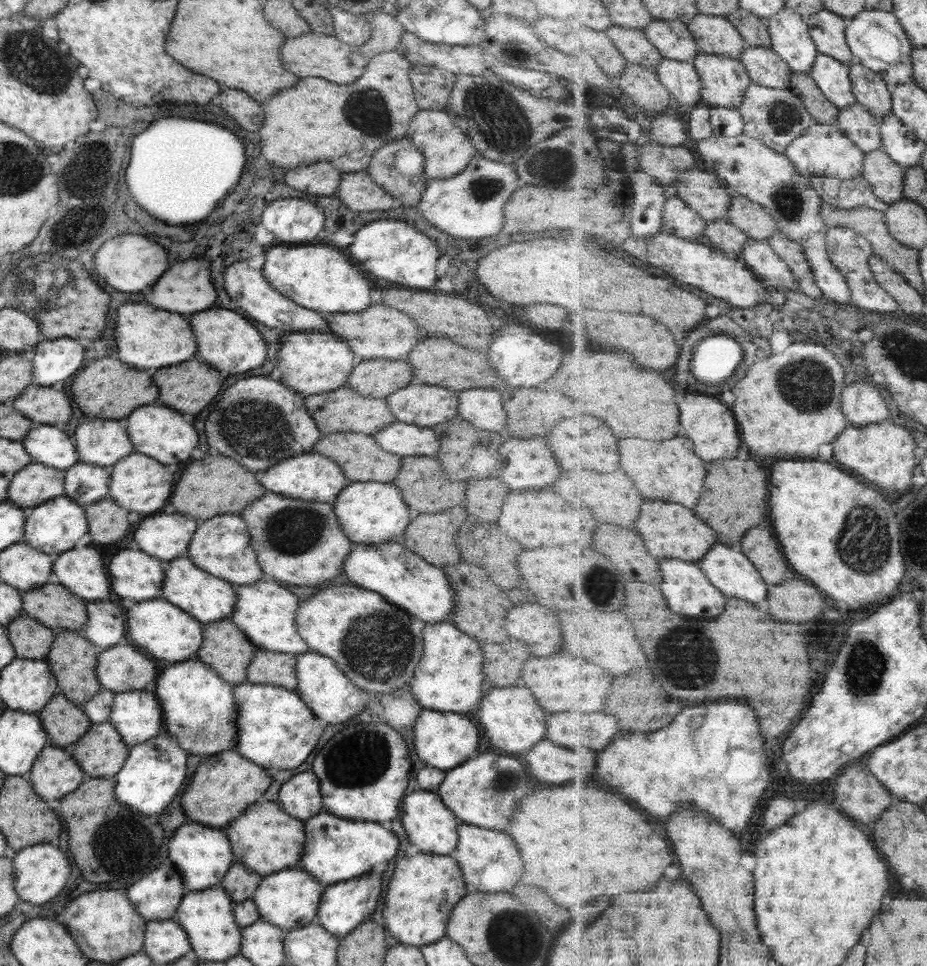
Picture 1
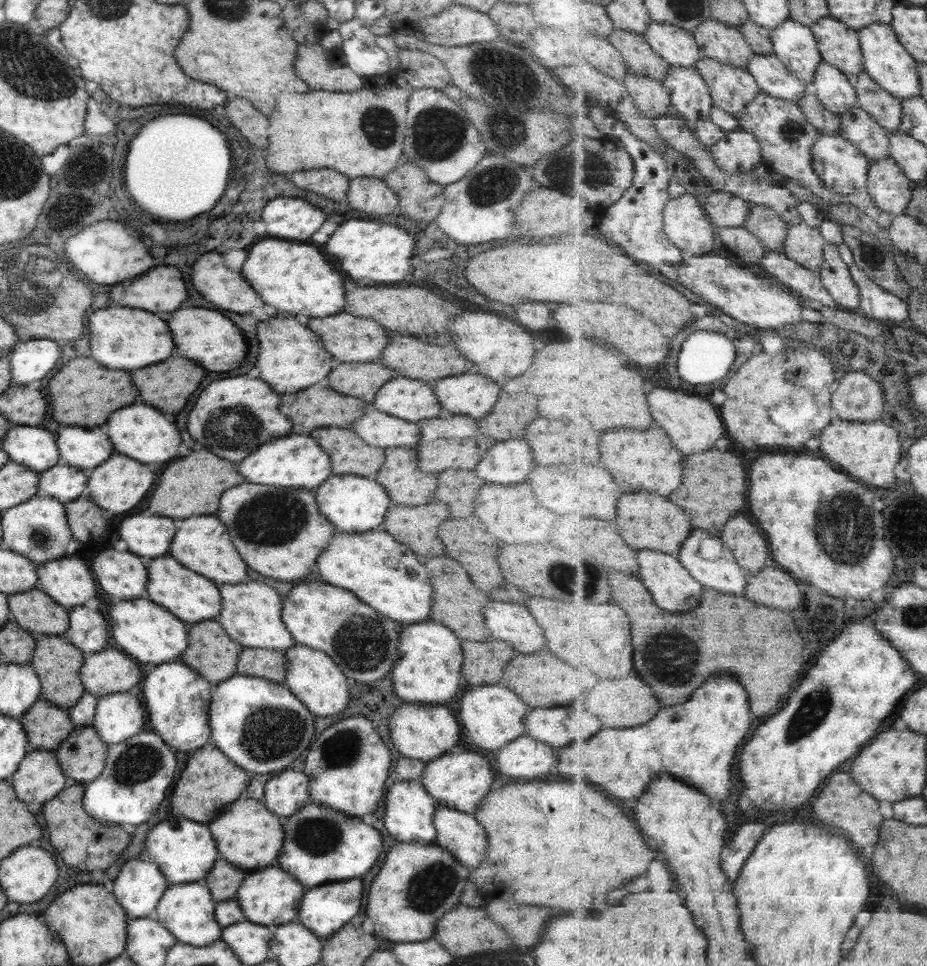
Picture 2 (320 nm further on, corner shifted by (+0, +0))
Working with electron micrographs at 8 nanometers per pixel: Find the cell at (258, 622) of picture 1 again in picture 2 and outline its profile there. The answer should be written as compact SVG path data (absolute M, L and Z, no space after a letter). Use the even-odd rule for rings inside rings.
M261 582L218 586L221 592L221 614L217 622L233 642L245 648L265 648L281 652L296 643L289 632L283 628L283 622L279 618L281 600L273 588Z

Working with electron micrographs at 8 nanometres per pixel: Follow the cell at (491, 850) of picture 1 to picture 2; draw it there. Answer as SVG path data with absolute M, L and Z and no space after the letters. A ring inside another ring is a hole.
M437 805L432 814L432 825L436 834L434 843L449 851L458 864L465 866L468 870L479 864L479 860L485 854L485 834L483 834L483 828L479 828L480 824L473 815Z

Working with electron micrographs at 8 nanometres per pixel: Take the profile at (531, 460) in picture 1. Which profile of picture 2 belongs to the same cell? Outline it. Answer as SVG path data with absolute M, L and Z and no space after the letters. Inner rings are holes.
M523 440L493 444L475 466L475 476L493 484L515 484L531 470L531 454Z

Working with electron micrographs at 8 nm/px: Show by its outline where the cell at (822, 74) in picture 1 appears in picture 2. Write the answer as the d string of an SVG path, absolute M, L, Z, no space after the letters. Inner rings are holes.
M824 60L819 63L816 79L811 87L825 108L838 115L842 115L858 104L857 89L853 85L853 78L841 72L836 65Z

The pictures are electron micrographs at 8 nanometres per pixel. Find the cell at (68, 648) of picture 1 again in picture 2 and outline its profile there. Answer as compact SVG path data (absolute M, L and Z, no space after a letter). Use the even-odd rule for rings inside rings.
M40 635L36 637L28 664L39 679L39 697L59 709L68 710L75 706L79 697L84 693L83 685L80 681L80 667L83 660L83 652L70 645L62 636Z

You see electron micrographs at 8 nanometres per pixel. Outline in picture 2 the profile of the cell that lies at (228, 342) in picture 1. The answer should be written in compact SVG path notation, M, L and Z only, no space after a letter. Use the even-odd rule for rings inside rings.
M179 308L169 314L165 324L169 326L175 354L195 360L205 370L227 372L237 368L243 362L247 344L239 334L239 330L219 312L205 310L205 308Z

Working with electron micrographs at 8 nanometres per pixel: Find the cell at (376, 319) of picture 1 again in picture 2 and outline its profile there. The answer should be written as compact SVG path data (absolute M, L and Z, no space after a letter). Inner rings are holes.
M349 314L311 318L306 326L323 342L323 348L327 350L333 360L332 366L343 362L367 363L369 360L379 360L379 354L387 344L385 332L379 324L375 324L373 320L365 320L365 318L353 318Z

